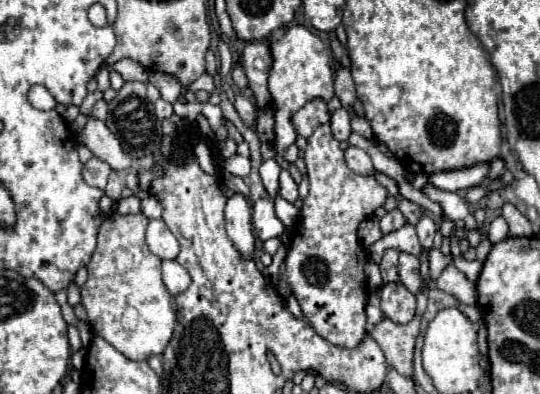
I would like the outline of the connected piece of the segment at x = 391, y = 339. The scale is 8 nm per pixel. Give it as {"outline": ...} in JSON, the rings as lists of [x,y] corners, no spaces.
{"outline":[[[431,279],[423,283],[417,297],[417,315],[407,325],[393,323],[391,319],[383,319],[379,325],[371,329],[371,337],[381,347],[389,367],[401,371],[403,375],[413,375],[413,347],[419,335],[419,319],[427,307],[427,293],[431,289]]]}

